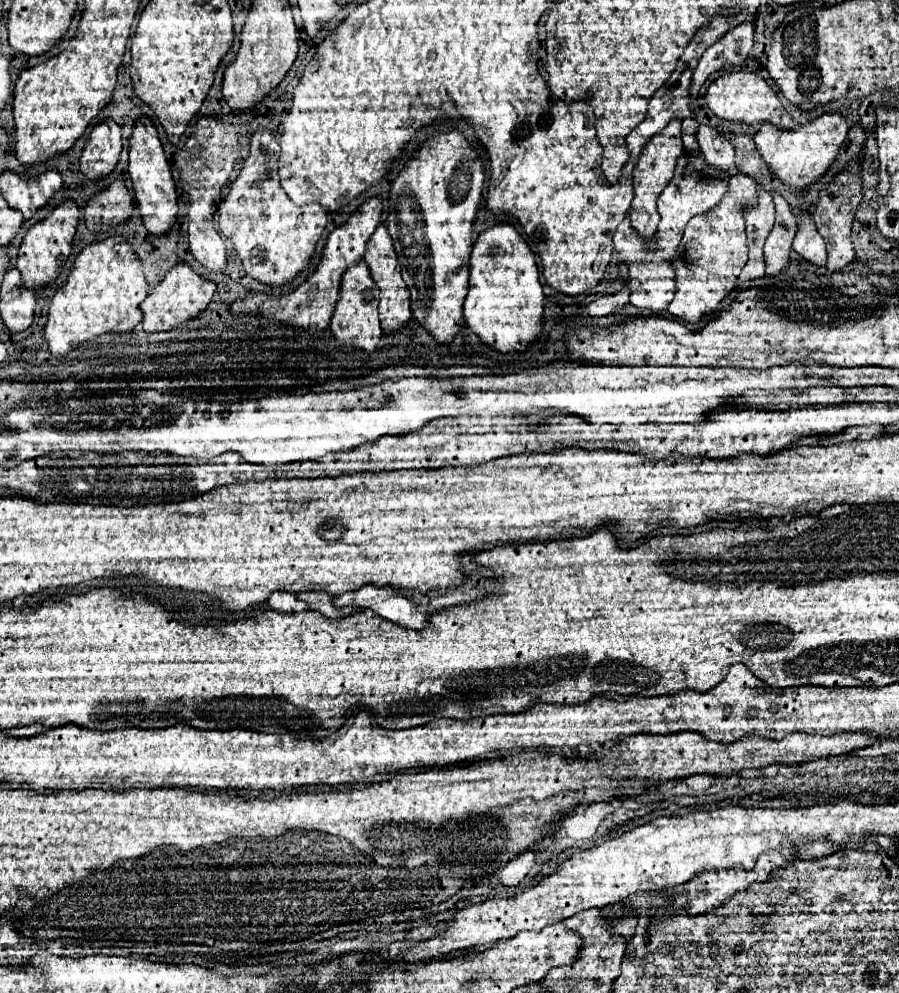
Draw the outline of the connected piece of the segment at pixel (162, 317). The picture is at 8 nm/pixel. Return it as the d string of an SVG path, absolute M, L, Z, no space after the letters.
M179 263L173 267L167 277L147 295L147 299L141 303L143 311L143 331L145 333L159 333L159 331L171 331L177 329L181 323L199 317L201 311L207 309L207 305L213 299L215 283L201 279L187 263Z

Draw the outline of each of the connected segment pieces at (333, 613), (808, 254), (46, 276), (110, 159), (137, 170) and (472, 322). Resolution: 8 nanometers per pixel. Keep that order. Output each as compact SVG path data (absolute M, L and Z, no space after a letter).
M305 591L305 593L297 593L297 599L299 601L305 601L311 611L319 611L321 615L325 615L329 619L341 619L341 617L347 617L347 615L359 611L357 607L341 607L341 609L337 609L331 603L331 595L325 593L325 591L309 591L309 593Z
M801 215L799 217L799 229L793 239L793 251L797 251L805 261L823 267L827 261L827 251L825 251L825 241L817 233L811 215Z
M67 201L59 207L55 207L45 221L41 221L29 229L29 233L25 235L25 239L19 247L19 259L17 259L17 269L21 271L21 281L23 281L25 289L35 291L35 289L47 287L49 283L53 283L57 279L59 269L71 255L73 237L75 237L79 219L81 219L79 207L73 201Z
M111 119L93 127L89 141L81 153L81 173L91 179L103 179L115 171L123 147L121 127Z
M139 119L133 127L133 137L129 145L129 177L133 181L135 191L135 203L139 207L139 217L147 231L155 237L167 235L177 219L179 207L177 207L177 191L171 177L169 163L165 159L161 141L157 137L157 129L149 119Z
M495 225L479 235L471 253L469 295L465 299L465 321L479 341L499 353L523 353L541 339L543 289L539 269L529 245L511 225Z

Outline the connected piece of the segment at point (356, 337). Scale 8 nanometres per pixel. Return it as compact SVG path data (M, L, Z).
M359 261L353 265L353 269L345 271L343 283L341 283L341 299L337 303L333 321L331 321L331 333L337 339L341 347L349 349L359 349L365 353L373 353L379 345L381 339L381 325L377 317L377 305L379 305L379 293L377 287L373 285L373 279L369 277L365 261Z

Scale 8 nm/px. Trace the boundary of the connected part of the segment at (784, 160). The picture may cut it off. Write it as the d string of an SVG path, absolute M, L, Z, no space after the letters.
M823 115L807 125L799 125L797 131L781 133L781 129L773 129L773 125L761 125L755 135L757 151L761 153L763 161L767 163L769 171L781 179L787 191L799 195L811 185L815 185L835 163L839 149L845 145L849 125L841 115Z

